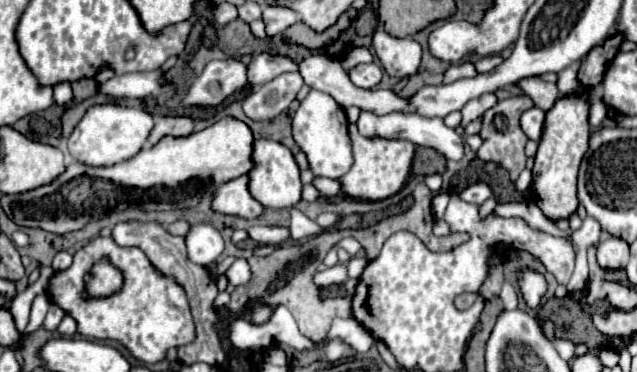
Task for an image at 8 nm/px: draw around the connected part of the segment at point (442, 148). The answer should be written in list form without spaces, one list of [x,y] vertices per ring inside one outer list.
[[[361,111],[359,119],[357,119],[357,127],[359,127],[359,133],[367,139],[405,139],[405,141],[411,141],[419,147],[431,147],[435,151],[439,151],[445,159],[453,159],[453,161],[459,161],[463,157],[463,151],[465,151],[465,143],[463,143],[463,137],[455,131],[455,129],[449,129],[441,117],[423,117],[423,115],[417,115],[417,113],[389,113],[389,115],[373,115],[373,111]]]

